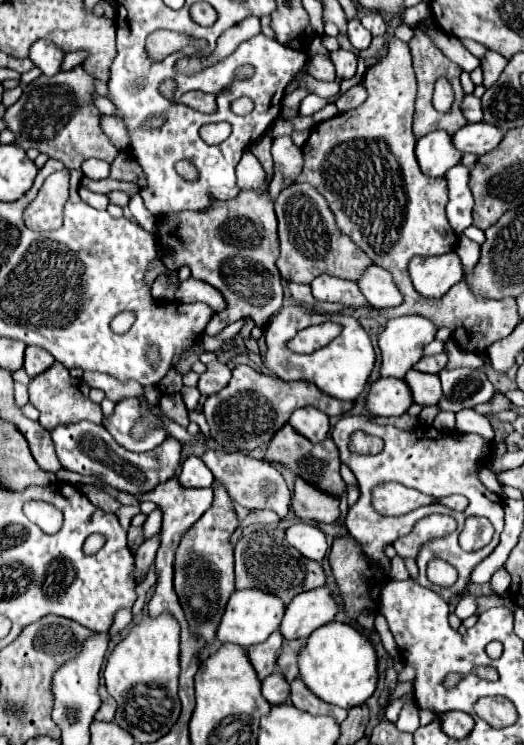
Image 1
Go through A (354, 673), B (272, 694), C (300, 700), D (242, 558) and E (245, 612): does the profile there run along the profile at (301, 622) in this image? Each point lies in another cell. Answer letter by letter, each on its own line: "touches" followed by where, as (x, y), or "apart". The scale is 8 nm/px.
A: touches (318, 627)
B: apart
C: apart
D: touches (304, 591)
E: touches (282, 617)

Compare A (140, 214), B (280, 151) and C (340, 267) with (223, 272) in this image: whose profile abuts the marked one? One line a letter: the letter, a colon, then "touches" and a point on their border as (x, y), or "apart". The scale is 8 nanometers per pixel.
A: touches (157, 228)
B: touches (271, 154)
C: touches (278, 239)

